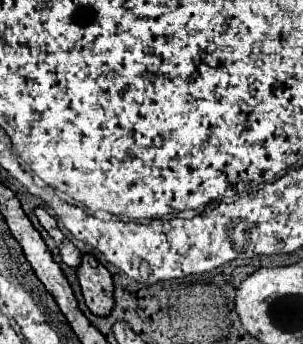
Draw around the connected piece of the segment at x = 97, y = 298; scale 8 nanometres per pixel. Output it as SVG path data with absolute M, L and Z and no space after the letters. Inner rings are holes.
M82 256L82 266L78 268L78 280L86 306L96 316L108 316L114 308L114 284L110 272L92 256Z

